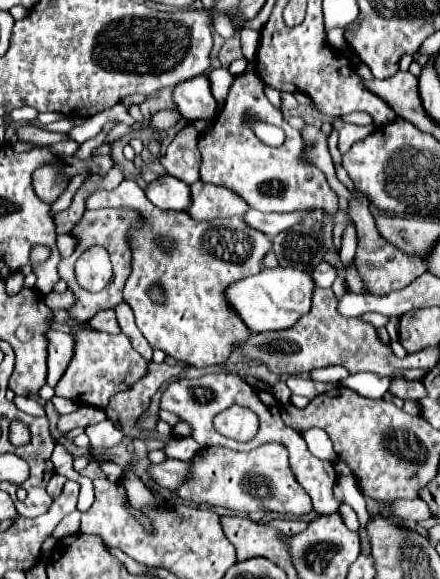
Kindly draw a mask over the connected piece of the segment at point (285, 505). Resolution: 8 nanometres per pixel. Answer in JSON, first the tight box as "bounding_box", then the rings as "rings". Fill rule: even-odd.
{"bounding_box":[176,442,312,516],"rings":[[[278,442],[264,444],[252,452],[234,452],[222,446],[202,448],[194,456],[190,480],[180,486],[176,494],[196,504],[206,502],[210,506],[226,506],[240,514],[264,510],[306,516],[312,512],[312,498],[308,498],[306,490],[296,482],[288,464],[288,450]]]}

